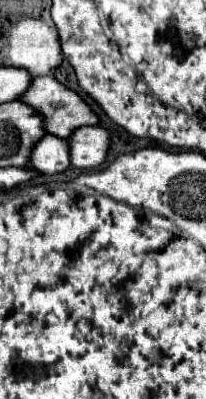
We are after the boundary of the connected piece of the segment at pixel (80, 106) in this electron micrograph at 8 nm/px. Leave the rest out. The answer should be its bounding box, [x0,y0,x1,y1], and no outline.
[21,76,99,138]

